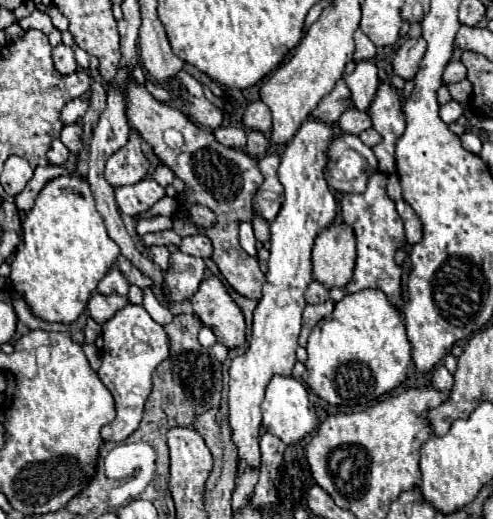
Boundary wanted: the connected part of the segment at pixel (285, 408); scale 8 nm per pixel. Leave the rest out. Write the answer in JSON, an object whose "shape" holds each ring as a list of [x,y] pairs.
{"shape":[[[273,377],[271,379],[271,383],[267,385],[267,391],[265,391],[265,399],[261,403],[261,413],[263,413],[263,427],[271,435],[279,437],[285,445],[303,441],[305,437],[313,435],[313,431],[319,425],[315,407],[309,401],[309,393],[307,393],[305,385],[293,377]]]}

